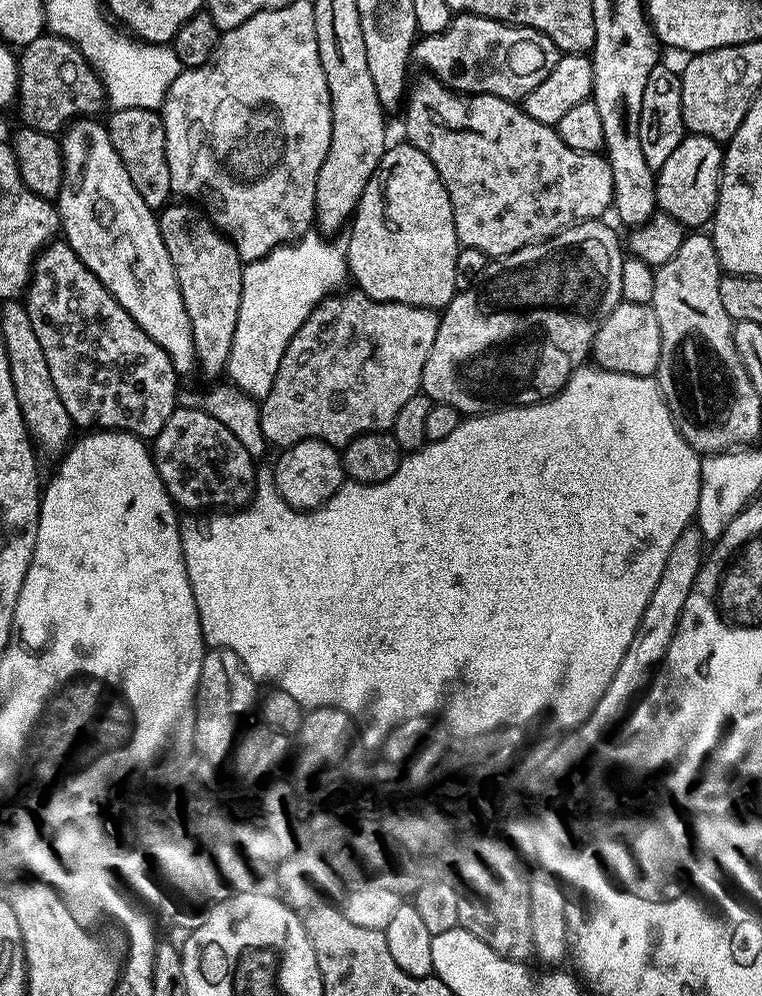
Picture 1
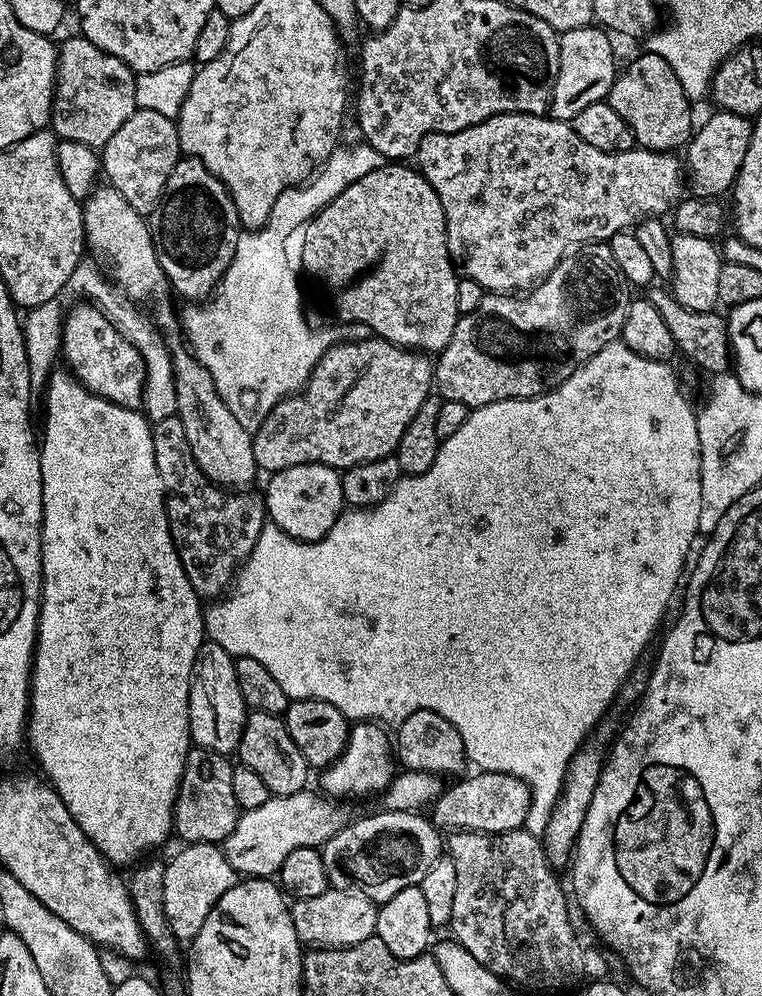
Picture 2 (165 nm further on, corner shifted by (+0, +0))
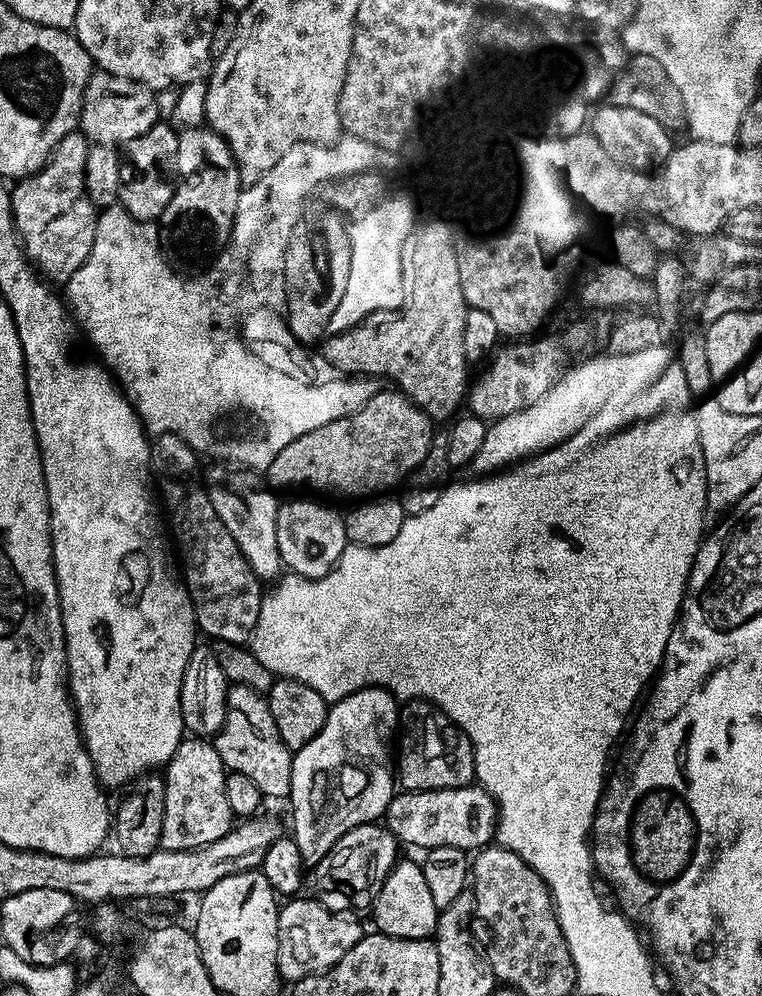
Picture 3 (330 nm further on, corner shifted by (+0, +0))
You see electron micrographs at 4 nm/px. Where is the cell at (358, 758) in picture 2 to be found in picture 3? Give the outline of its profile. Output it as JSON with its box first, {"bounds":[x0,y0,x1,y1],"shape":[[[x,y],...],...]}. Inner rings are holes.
{"bounds":[290,688,402,866],"shape":[[[363,688],[345,700],[329,707],[322,730],[309,744],[295,749],[290,770],[290,803],[292,832],[290,838],[298,846],[305,865],[315,866],[332,853],[332,847],[350,830],[379,821],[387,813],[392,797],[398,791],[398,776],[394,771],[394,737],[402,712],[398,701],[387,688]]]}

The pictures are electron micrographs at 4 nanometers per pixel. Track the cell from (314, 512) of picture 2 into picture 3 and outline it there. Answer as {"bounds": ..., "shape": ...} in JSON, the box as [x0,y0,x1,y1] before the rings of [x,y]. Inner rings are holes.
{"bounds":[276,499,348,580],"shape":[[[319,499],[288,500],[276,509],[278,526],[278,550],[281,565],[289,573],[317,580],[326,575],[338,562],[348,547],[348,535],[344,529],[343,515],[328,504],[319,504]]]}

